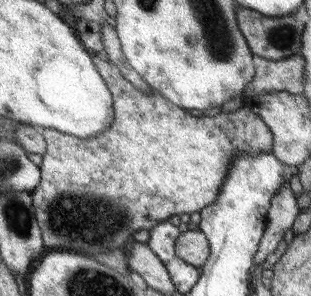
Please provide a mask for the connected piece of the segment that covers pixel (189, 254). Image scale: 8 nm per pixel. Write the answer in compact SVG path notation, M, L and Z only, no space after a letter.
M200 230L182 232L175 241L175 250L178 257L194 267L203 266L212 252L208 238Z

